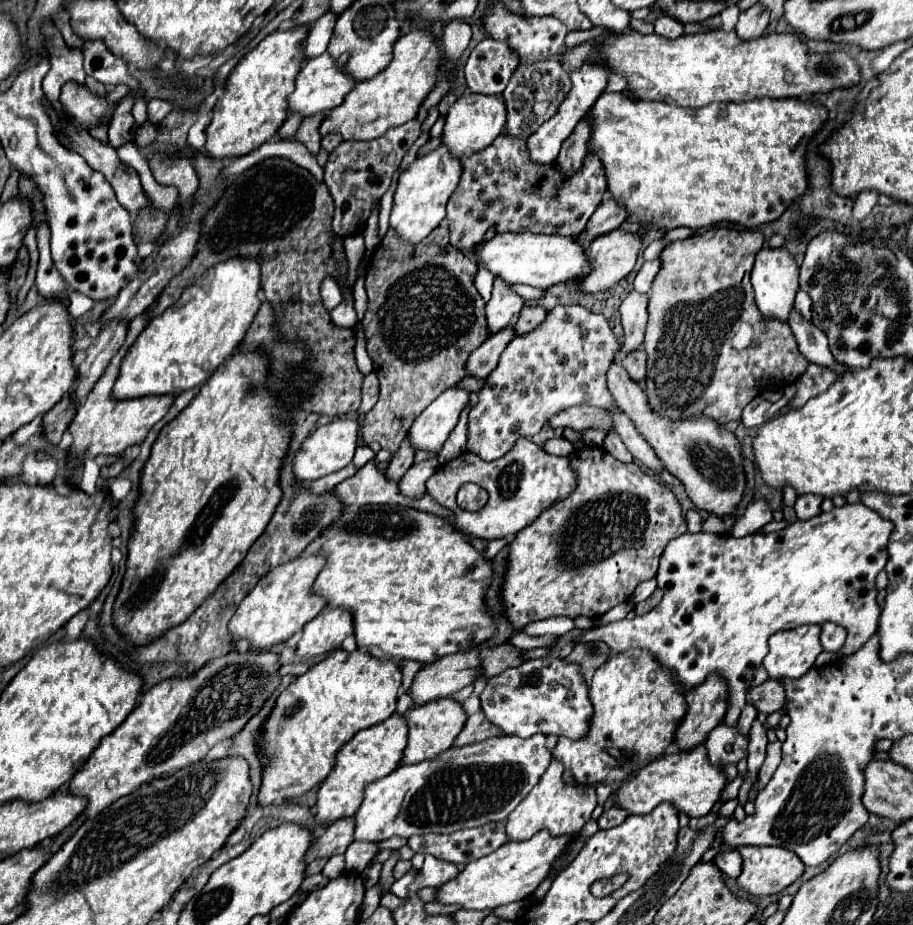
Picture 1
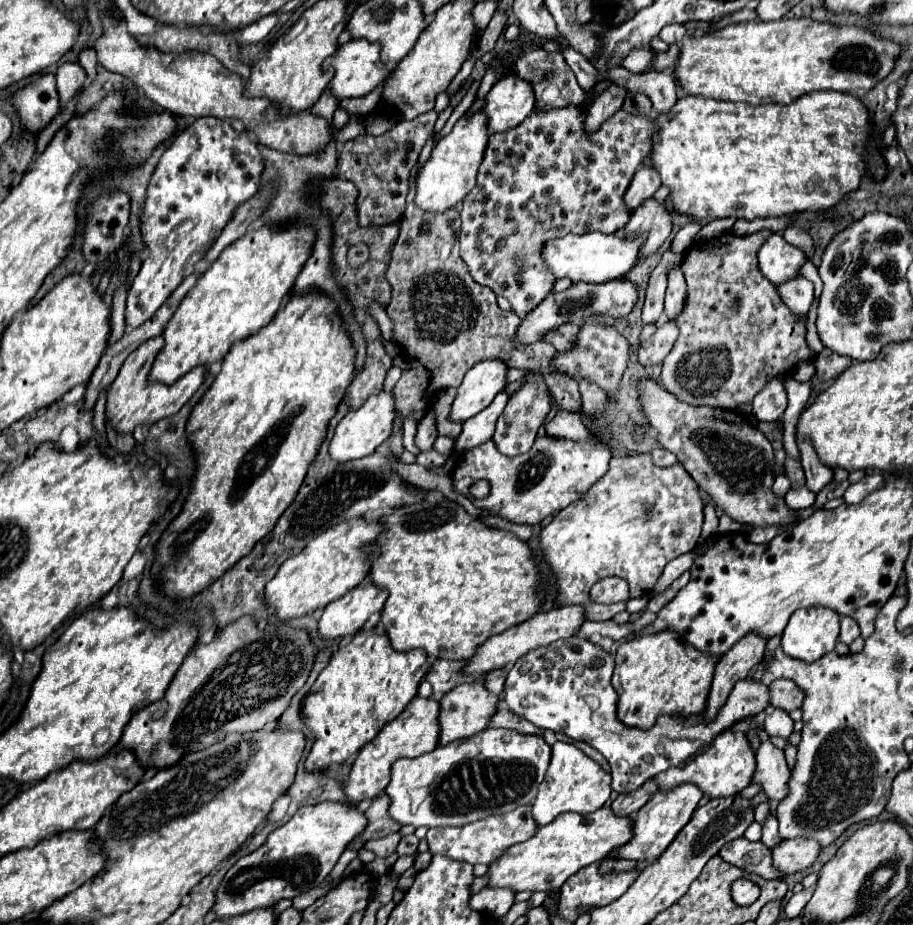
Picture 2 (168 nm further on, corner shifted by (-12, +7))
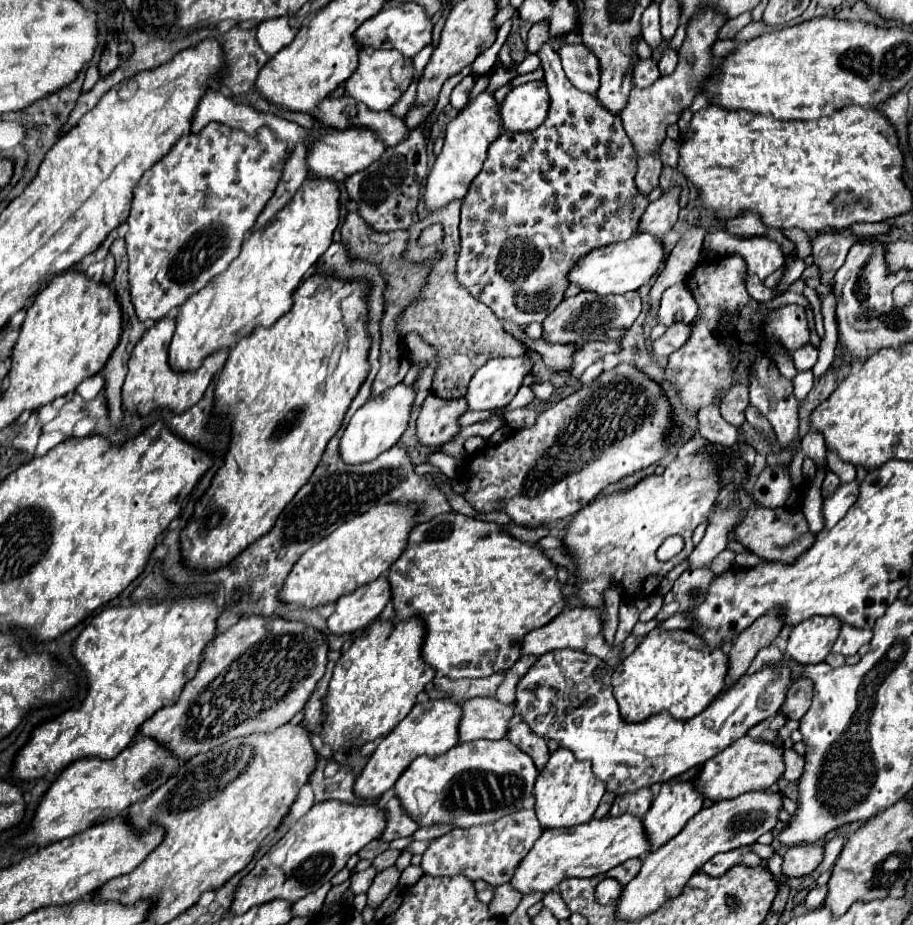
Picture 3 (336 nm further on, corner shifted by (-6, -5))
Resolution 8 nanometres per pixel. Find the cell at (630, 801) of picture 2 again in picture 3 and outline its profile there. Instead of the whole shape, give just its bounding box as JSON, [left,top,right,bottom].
[611,788,653,818]

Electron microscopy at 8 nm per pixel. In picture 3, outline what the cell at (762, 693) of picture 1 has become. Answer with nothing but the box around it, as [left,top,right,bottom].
[781,676,813,720]

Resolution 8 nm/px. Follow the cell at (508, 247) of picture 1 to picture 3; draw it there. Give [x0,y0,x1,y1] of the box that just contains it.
[569,234,665,296]

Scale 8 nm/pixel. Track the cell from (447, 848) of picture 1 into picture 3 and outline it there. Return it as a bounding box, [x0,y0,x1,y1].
[421,808,543,884]

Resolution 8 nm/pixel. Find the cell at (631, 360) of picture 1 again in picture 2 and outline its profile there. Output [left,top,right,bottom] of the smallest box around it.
[637,322,677,368]

